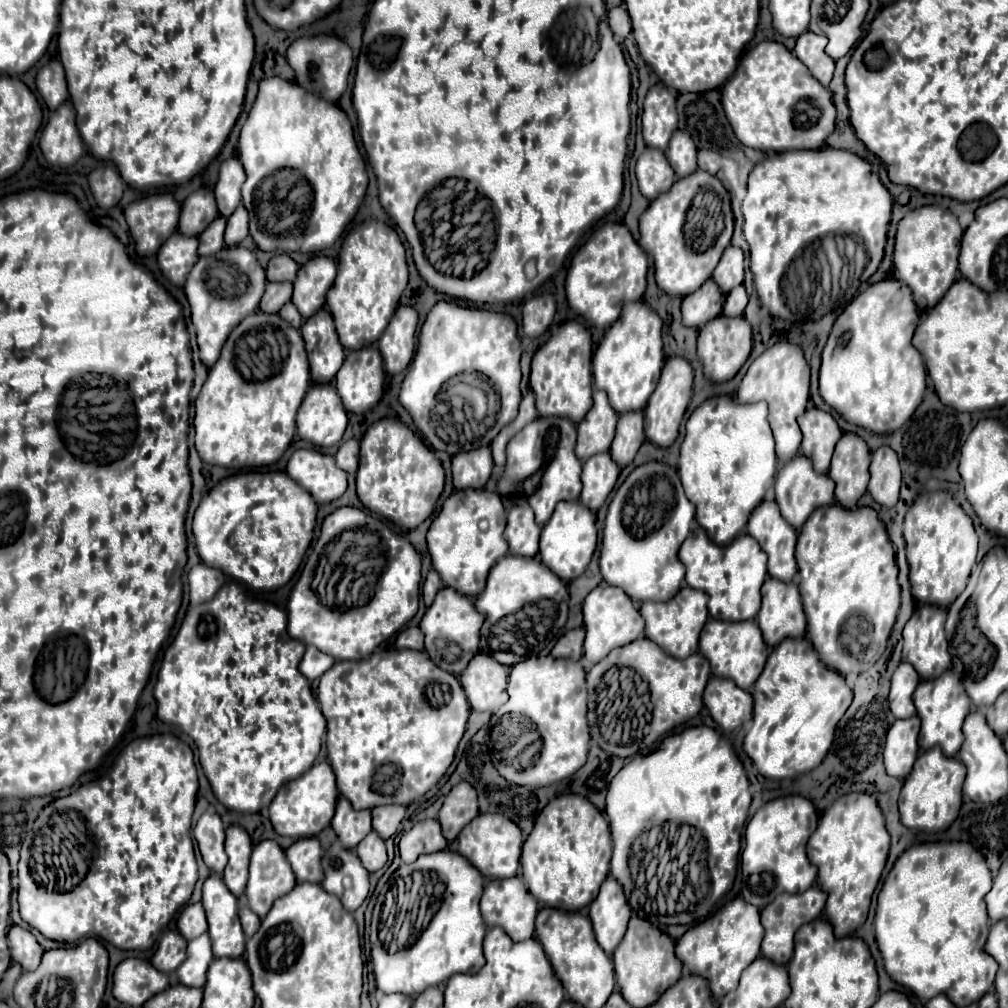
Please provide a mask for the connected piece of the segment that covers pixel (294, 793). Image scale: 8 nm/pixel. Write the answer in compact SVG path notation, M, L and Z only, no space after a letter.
M322 761L322 763L312 765L302 777L290 781L278 791L278 795L274 797L270 805L270 821L278 835L286 835L294 839L314 837L324 827L330 825L336 799L338 799L338 789L336 789L334 771L328 761Z

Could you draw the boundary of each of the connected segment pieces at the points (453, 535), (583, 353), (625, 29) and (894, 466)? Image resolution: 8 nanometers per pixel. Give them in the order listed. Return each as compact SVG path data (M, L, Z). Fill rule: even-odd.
M486 489L454 491L442 505L436 521L432 521L426 537L432 565L442 583L466 597L476 597L482 593L490 569L508 551L508 543L502 537L504 527L506 511L498 493L490 493Z
M568 321L550 335L532 359L530 389L536 397L538 415L570 419L574 425L590 409L592 399L592 339L584 325Z
M618 5L618 7L608 11L608 25L610 25L610 29L612 29L616 39L624 39L632 31L630 15L628 15L624 5Z
M880 447L872 451L870 463L870 483L868 493L876 503L886 509L892 509L900 499L902 471L898 465L898 457L890 447Z

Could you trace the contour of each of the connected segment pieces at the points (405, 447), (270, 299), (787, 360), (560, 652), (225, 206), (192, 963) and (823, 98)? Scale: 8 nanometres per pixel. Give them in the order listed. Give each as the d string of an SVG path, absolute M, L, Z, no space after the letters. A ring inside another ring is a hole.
M382 419L366 431L360 443L356 489L360 501L372 513L390 519L402 531L412 531L434 513L444 491L444 469L422 439L400 419Z
M268 283L266 293L260 301L260 311L278 313L284 303L292 297L292 283Z
M786 341L774 343L750 365L736 393L738 403L756 403L756 401L768 403L768 423L776 439L776 455L780 465L788 463L790 459L794 459L794 455L798 455L802 441L798 417L804 415L808 399L810 399L810 365L804 357L802 347Z
M582 627L572 629L558 639L558 643L552 649L552 655L578 661L582 657L582 643L584 643L584 629Z
M236 157L222 163L220 179L218 179L216 189L214 189L222 217L230 217L234 213L234 209L240 205L240 201L242 201L240 187L244 183L244 179L246 179L244 167Z
M204 933L188 943L188 959L178 967L176 975L182 985L188 987L204 987L206 985L206 969L212 963L212 943L210 935Z
M762 41L760 45L756 45L754 49L750 49L742 59L740 65L736 69L736 73L726 81L724 89L722 89L722 105L728 117L728 123L732 125L738 141L746 147L752 149L760 149L760 151L794 151L794 149L822 149L826 143L826 137L834 131L834 117L836 117L836 109L832 103L832 93L822 87L804 67L804 63L790 53L784 45L776 43L776 41ZM800 101L814 101L814 105L820 109L820 119L816 125L802 129L794 125L794 105Z

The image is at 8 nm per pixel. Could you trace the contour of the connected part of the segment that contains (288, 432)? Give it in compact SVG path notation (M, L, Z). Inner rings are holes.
M254 313L248 315L230 335L226 341L220 359L214 367L208 371L208 379L196 399L196 449L202 459L202 463L218 465L226 469L244 469L244 467L266 467L276 463L288 445L292 443L292 437L296 433L296 411L310 387L310 367L308 357L304 349L304 339L300 337L300 331L286 325L280 315L266 315L266 313ZM266 333L284 337L284 345L278 341L278 365L268 359L260 359L258 351L266 343Z

